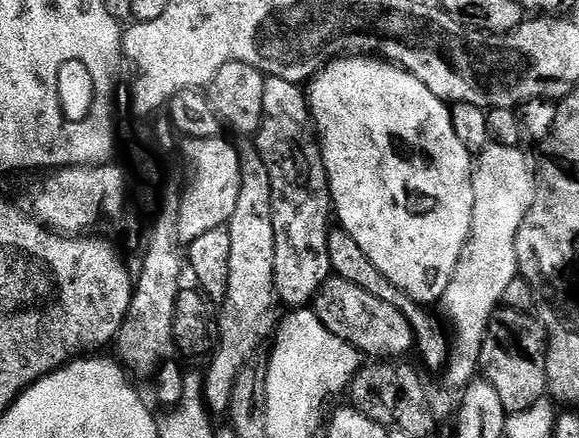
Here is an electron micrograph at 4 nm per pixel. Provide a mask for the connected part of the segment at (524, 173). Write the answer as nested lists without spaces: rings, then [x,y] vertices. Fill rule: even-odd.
[[[493,143],[477,154],[474,161],[472,195],[472,227],[470,237],[462,248],[452,279],[440,302],[450,315],[452,330],[450,355],[446,359],[446,381],[456,391],[462,391],[479,376],[482,363],[482,344],[490,326],[490,319],[499,308],[508,285],[519,276],[516,259],[516,235],[524,215],[534,202],[536,173],[532,161],[522,154],[521,148],[513,149]]]

